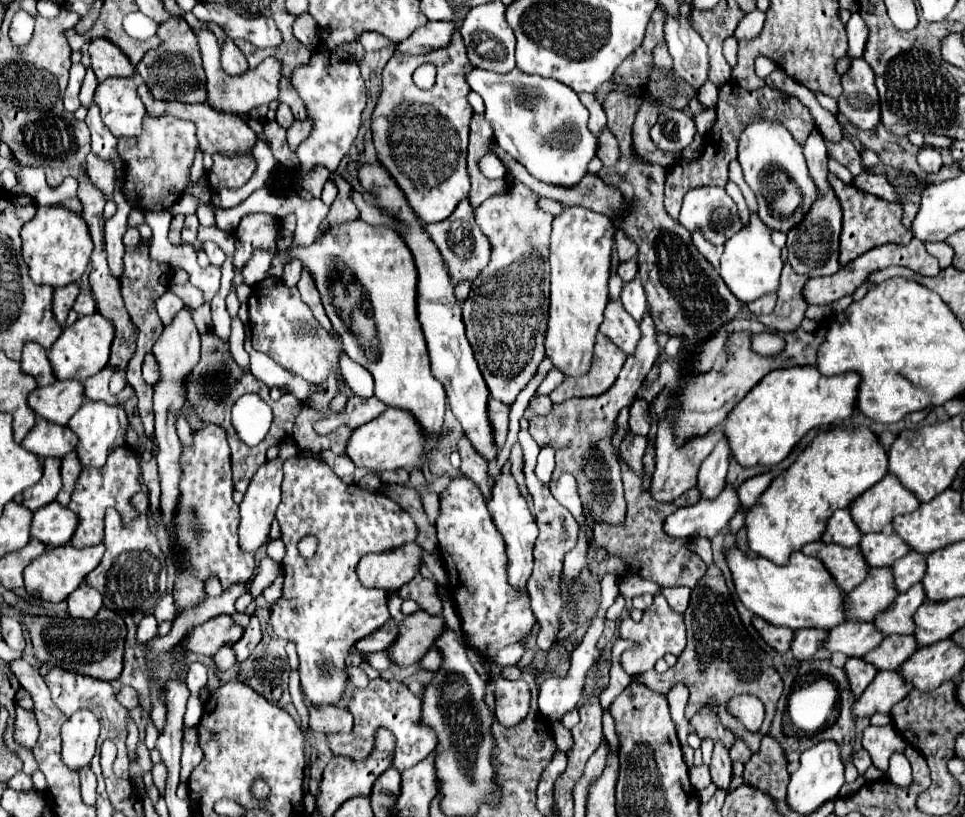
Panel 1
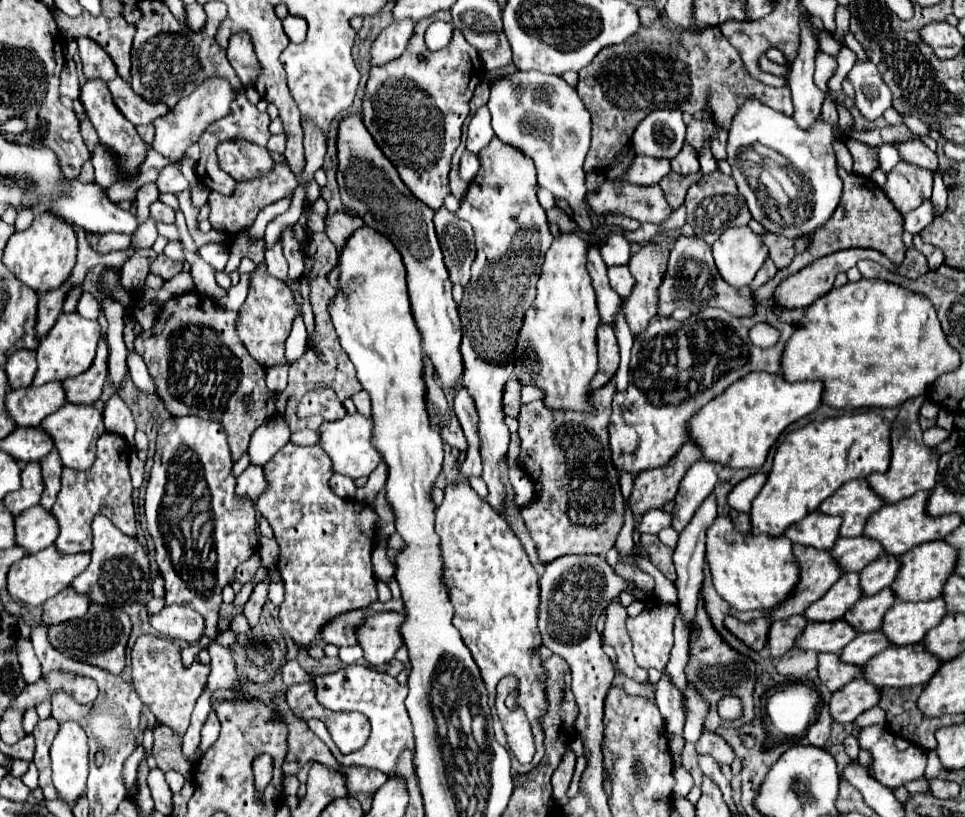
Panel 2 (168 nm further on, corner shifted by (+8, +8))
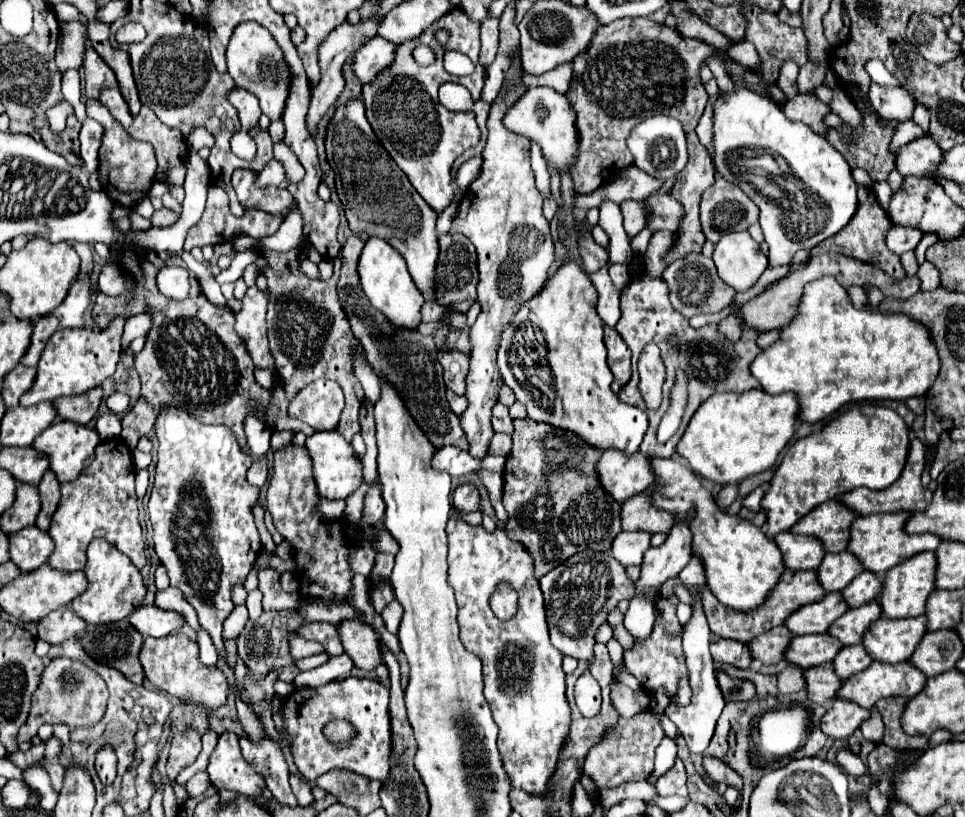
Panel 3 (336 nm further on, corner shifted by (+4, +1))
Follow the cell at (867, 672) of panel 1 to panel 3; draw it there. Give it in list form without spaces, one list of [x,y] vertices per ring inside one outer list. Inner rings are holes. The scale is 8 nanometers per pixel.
[[[824,662],[816,668],[806,668],[804,678],[808,684],[808,698],[820,706],[830,706],[840,690],[842,680],[836,676],[832,662]]]

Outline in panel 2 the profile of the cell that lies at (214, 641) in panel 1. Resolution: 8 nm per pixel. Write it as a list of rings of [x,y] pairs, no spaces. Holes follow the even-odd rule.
[[[168,605],[162,611],[148,615],[148,621],[160,635],[186,643],[200,641],[204,633],[204,619],[200,617],[200,613],[184,605]]]

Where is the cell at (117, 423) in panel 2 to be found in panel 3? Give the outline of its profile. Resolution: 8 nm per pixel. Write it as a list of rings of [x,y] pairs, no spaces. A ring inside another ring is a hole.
[[[102,414],[96,422],[96,430],[100,434],[102,440],[110,440],[110,438],[118,438],[120,436],[120,418],[116,414]]]

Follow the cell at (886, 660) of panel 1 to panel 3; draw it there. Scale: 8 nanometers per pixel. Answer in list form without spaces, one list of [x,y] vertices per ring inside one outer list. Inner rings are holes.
[[[862,644],[858,646],[844,646],[838,656],[834,658],[834,670],[836,674],[846,680],[852,674],[858,674],[862,670],[866,670],[872,664],[872,658],[868,656],[866,648]]]

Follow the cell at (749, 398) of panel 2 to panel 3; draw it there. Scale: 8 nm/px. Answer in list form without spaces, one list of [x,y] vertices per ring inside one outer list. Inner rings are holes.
[[[756,388],[740,394],[712,394],[694,412],[678,442],[678,454],[690,462],[694,472],[714,484],[740,484],[744,478],[762,474],[774,466],[780,450],[794,436],[798,414],[800,404],[794,392],[772,396],[762,388]]]

